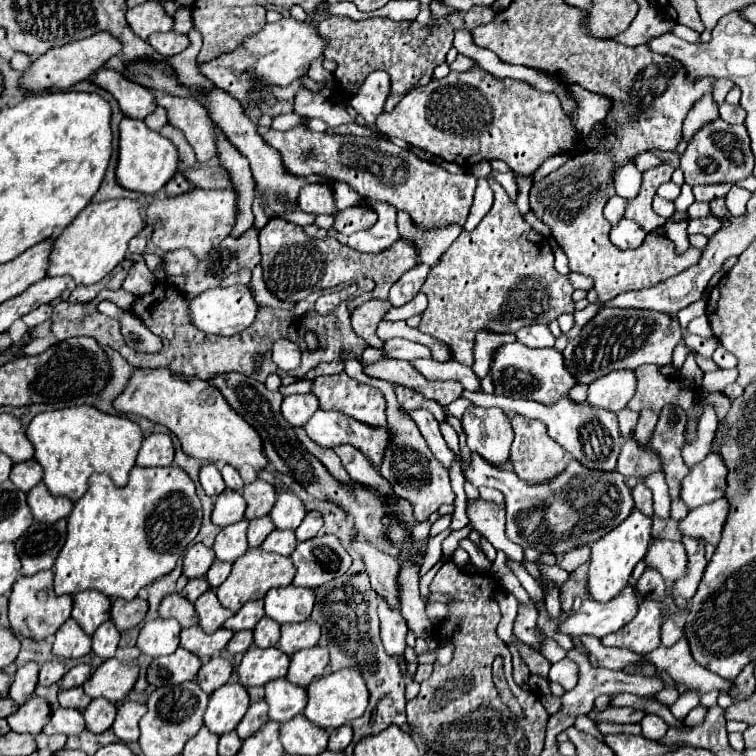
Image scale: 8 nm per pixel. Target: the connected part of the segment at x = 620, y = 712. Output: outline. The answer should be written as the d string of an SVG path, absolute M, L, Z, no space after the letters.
M606 708L604 712L590 712L592 720L610 720L610 722L640 722L644 718L640 708Z

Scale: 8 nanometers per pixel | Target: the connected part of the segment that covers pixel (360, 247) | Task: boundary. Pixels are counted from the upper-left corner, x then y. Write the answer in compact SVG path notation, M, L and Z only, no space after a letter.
M372 200L372 208L378 212L378 222L370 230L362 230L350 236L344 236L336 232L334 228L328 230L328 236L336 238L338 242L358 250L358 252L380 252L392 246L392 242L398 240L398 228L396 228L396 208L392 208L386 202Z

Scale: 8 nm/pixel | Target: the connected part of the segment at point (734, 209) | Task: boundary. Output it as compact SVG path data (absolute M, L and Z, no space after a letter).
M732 186L730 192L726 194L726 208L730 210L732 216L740 216L744 214L744 208L746 208L746 202L752 194L740 186Z

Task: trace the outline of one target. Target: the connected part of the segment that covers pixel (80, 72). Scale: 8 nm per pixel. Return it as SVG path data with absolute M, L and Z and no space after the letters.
M94 34L92 38L84 38L80 42L56 46L56 48L48 50L46 54L42 54L40 58L34 58L34 62L24 70L24 74L20 78L20 88L26 94L46 92L52 88L66 90L66 88L74 86L76 82L90 78L98 68L104 66L104 62L108 58L112 58L116 54L120 54L120 42L116 42L116 38L112 38L110 34Z

